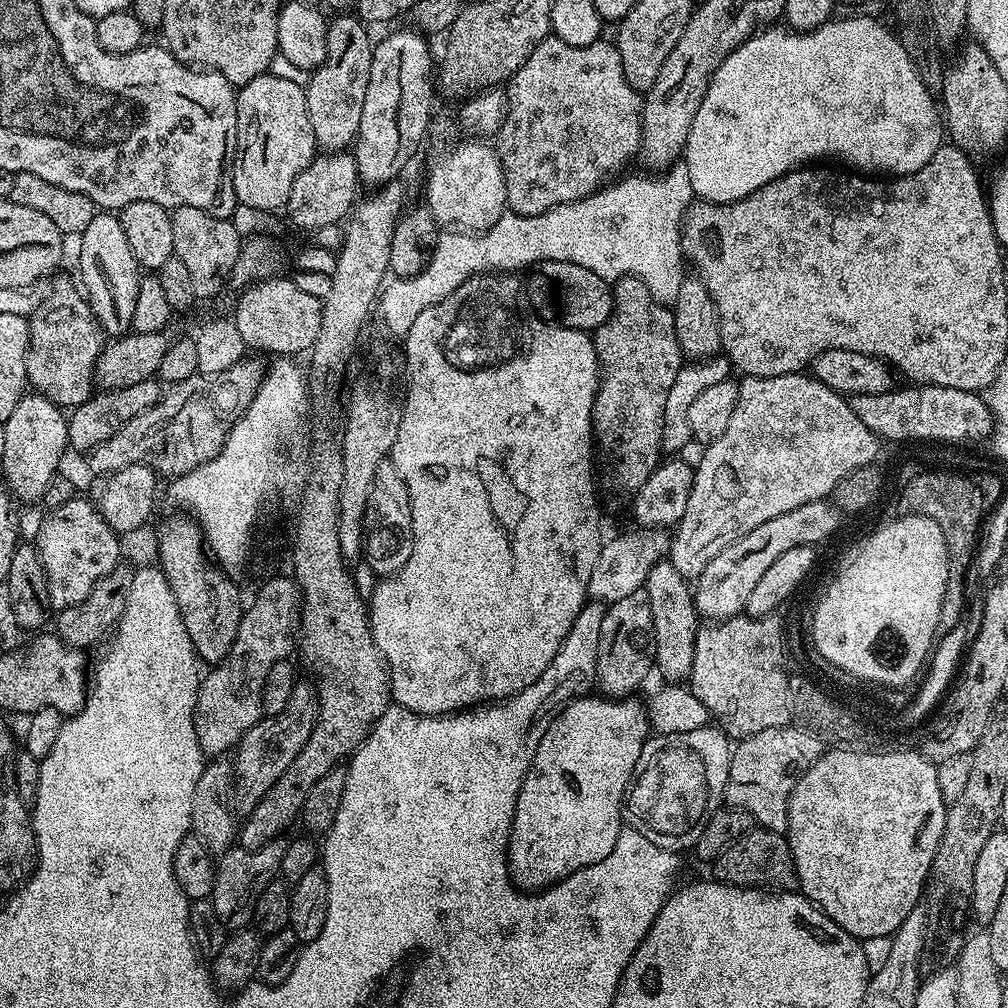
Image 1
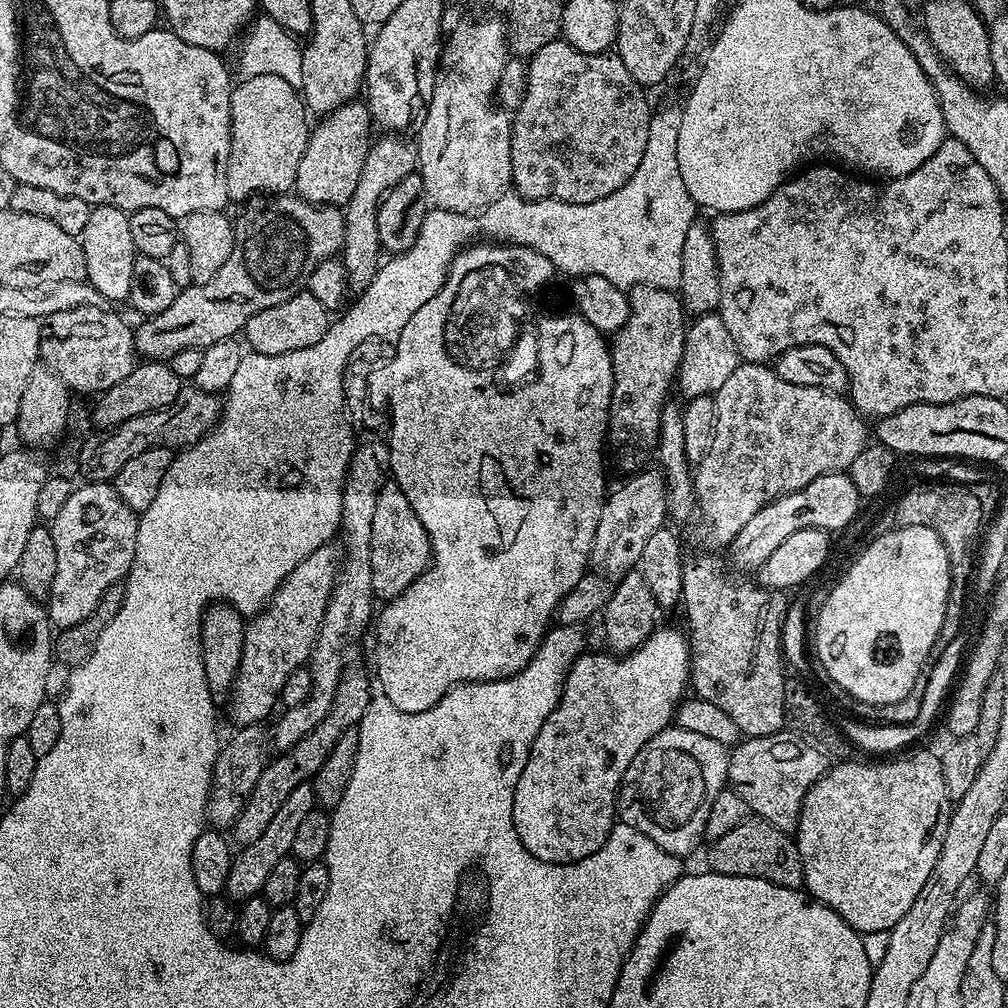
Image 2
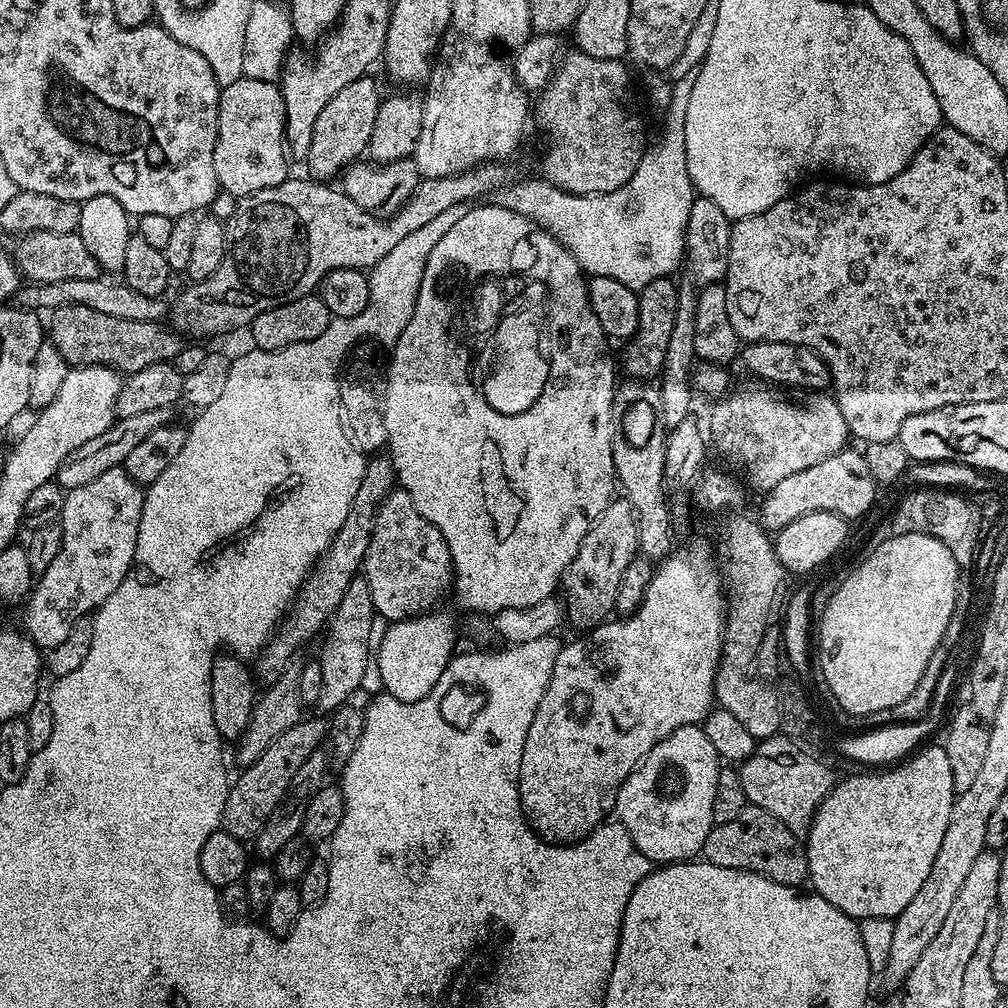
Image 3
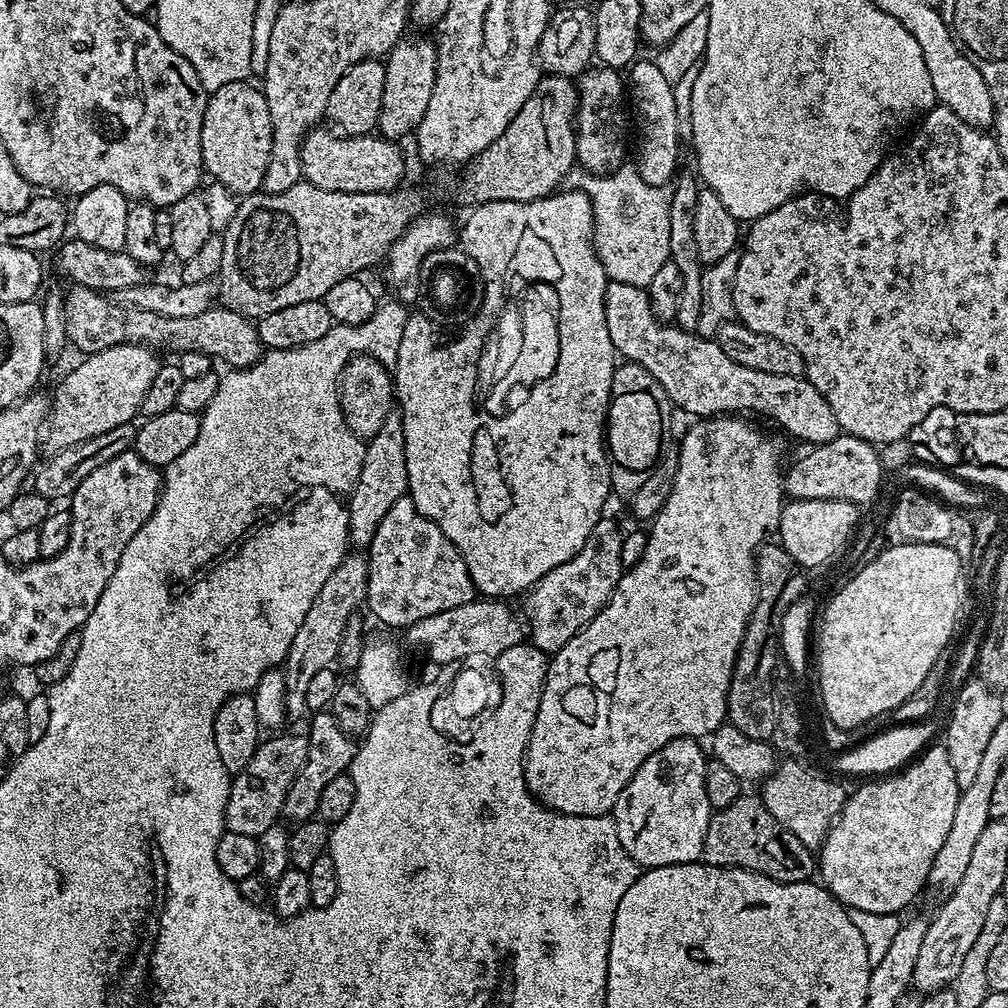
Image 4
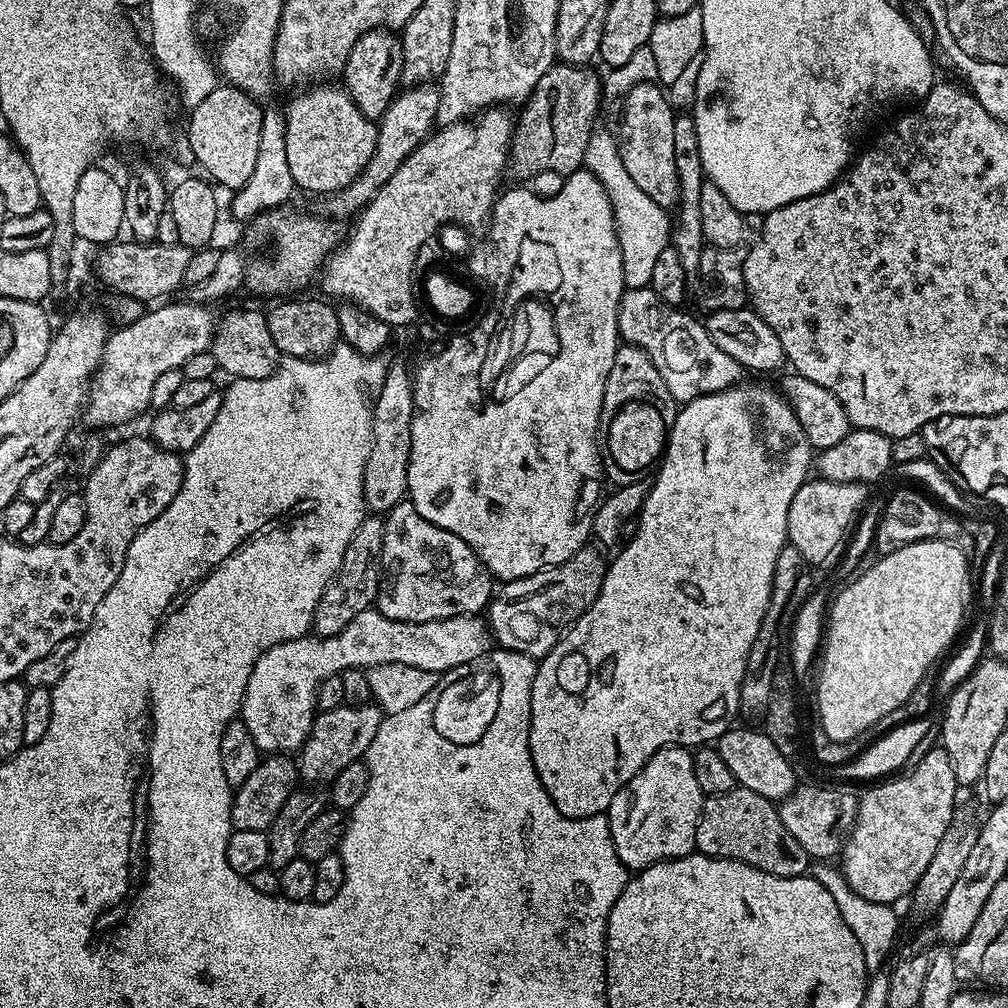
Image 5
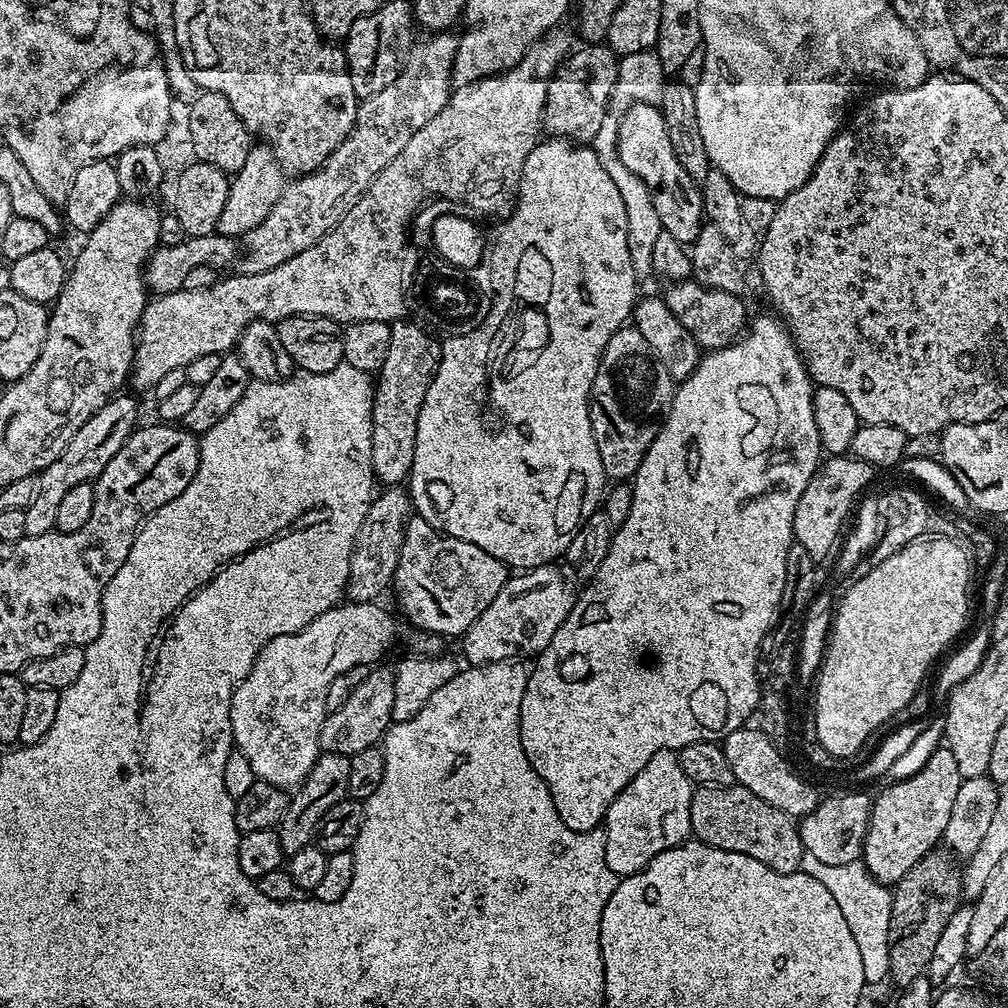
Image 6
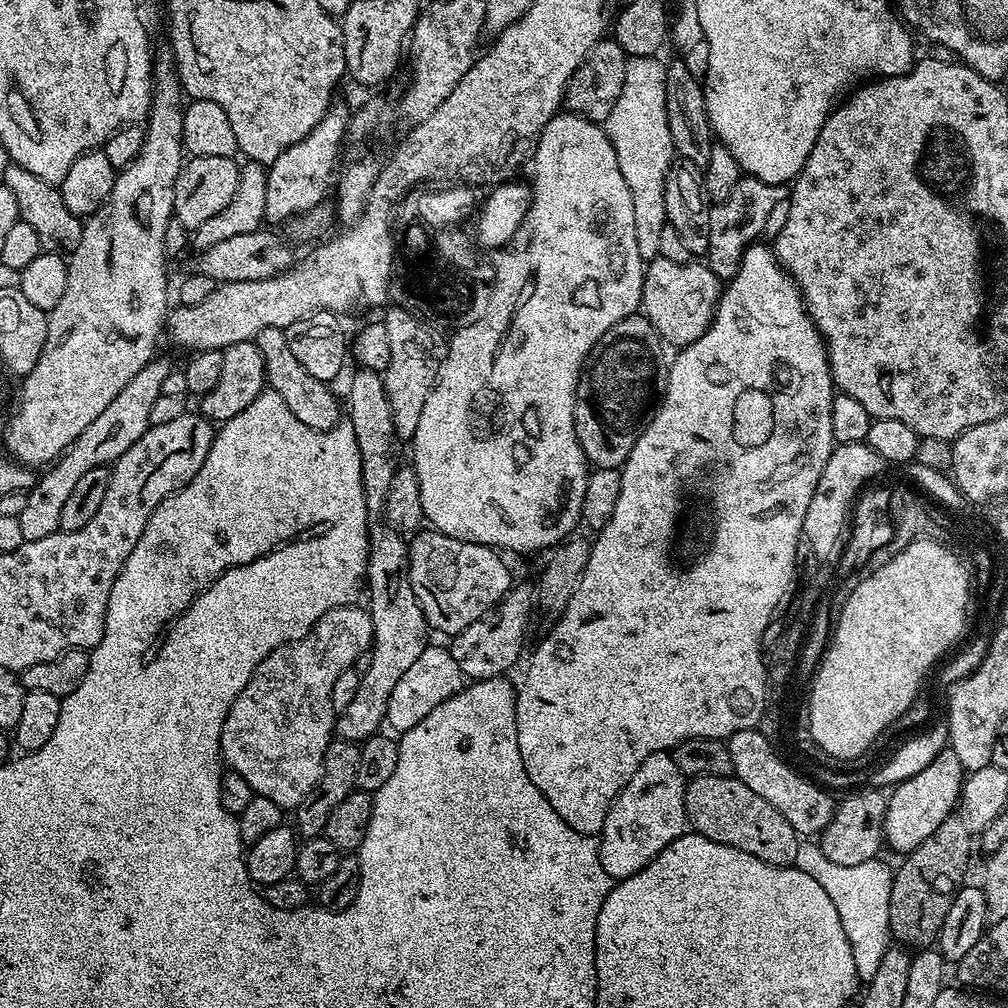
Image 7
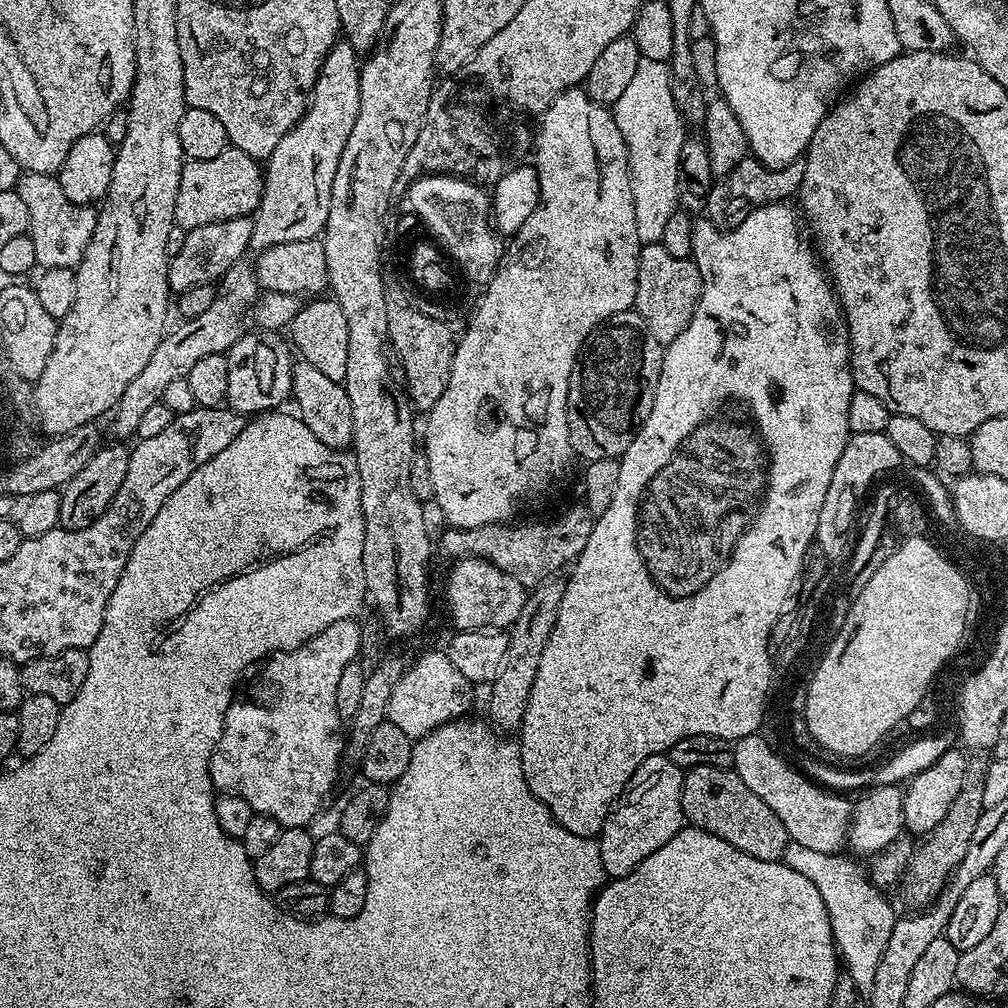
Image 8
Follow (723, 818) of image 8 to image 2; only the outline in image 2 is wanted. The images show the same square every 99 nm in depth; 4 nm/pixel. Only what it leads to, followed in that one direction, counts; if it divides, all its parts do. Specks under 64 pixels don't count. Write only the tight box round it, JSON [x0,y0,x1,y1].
[707,818,804,888]

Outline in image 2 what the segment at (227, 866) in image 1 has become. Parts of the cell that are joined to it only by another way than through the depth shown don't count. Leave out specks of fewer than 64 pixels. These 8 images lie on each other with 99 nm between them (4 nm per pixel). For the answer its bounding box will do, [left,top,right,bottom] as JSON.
[226,783,314,902]

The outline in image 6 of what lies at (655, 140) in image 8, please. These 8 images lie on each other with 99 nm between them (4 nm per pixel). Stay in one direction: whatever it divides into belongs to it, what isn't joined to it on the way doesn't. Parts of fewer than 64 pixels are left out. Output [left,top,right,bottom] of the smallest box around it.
[590,50,666,277]

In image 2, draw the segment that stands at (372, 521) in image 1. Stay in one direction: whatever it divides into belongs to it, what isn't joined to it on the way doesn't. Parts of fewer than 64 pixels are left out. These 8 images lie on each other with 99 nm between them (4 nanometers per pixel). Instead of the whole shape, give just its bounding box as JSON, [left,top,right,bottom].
[370,482,432,602]

